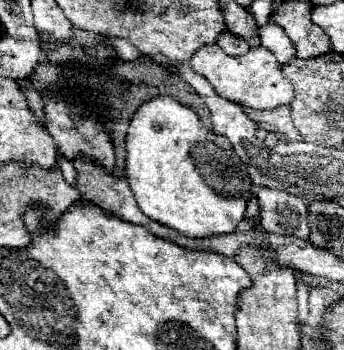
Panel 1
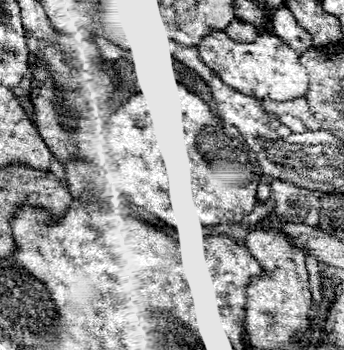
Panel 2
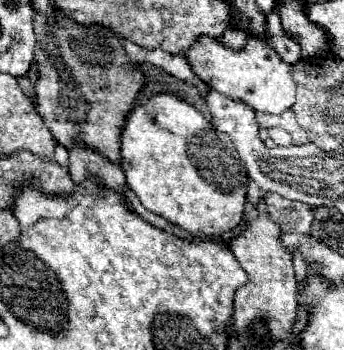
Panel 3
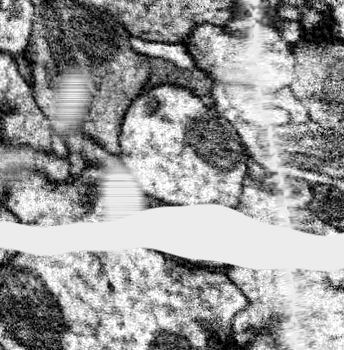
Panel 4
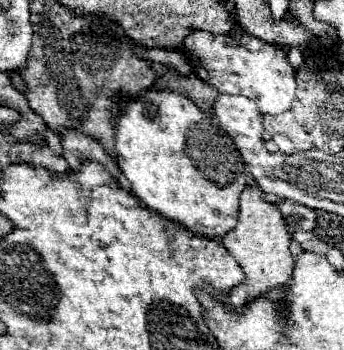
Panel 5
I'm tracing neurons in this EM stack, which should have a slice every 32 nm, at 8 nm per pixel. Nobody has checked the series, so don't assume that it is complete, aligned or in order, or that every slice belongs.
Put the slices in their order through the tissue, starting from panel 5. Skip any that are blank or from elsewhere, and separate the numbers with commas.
5, 4, 3, 2, 1

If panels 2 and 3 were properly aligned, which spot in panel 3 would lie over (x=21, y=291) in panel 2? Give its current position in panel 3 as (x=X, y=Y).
(x=35, y=280)

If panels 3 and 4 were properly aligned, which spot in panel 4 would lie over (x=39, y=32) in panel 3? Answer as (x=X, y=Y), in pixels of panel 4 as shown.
(x=40, y=9)

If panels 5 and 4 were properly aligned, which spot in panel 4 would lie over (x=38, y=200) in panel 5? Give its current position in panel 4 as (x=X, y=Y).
(x=39, y=197)

